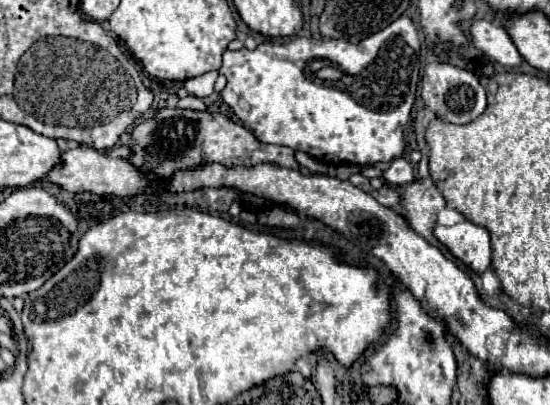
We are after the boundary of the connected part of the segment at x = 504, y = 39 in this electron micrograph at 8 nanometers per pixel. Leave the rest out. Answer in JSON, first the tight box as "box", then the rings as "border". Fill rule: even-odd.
{"box":[468,20,522,66],"border":[[[472,20],[468,36],[470,42],[484,52],[484,56],[502,66],[518,66],[522,62],[522,56],[510,40],[508,32],[496,22]]]}

